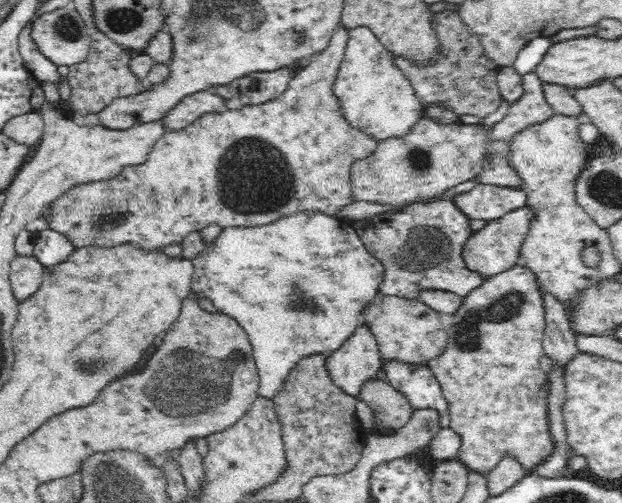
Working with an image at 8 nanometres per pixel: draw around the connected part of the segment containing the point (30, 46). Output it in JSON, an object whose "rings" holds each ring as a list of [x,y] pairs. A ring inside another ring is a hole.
{"rings":[[[29,18],[21,28],[17,36],[17,49],[24,61],[25,67],[35,76],[39,82],[47,81],[53,87],[63,85],[63,75],[59,73],[57,64],[53,63],[39,48],[35,36],[33,36],[35,19]]]}

